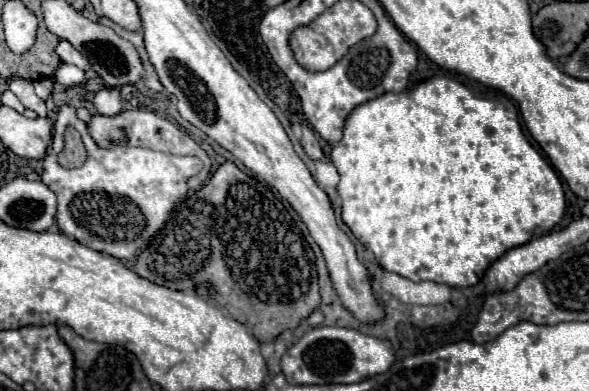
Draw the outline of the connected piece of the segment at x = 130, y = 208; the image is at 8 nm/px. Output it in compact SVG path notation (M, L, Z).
M62 105L58 111L58 119L54 125L54 139L52 147L48 149L44 157L44 171L40 175L42 183L48 185L56 199L58 199L58 213L56 223L58 227L80 241L82 245L96 249L100 253L118 257L118 259L130 259L134 253L148 243L148 239L164 227L164 223L170 217L170 211L178 201L182 201L188 193L188 177L196 175L200 171L200 159L196 157L176 157L176 155L164 155L160 151L142 149L142 147L100 147L88 133L88 127L80 127L78 131L84 137L84 145L88 149L88 159L78 169L64 169L58 165L58 153L64 149L64 131L70 123L80 121L76 117L76 107Z

